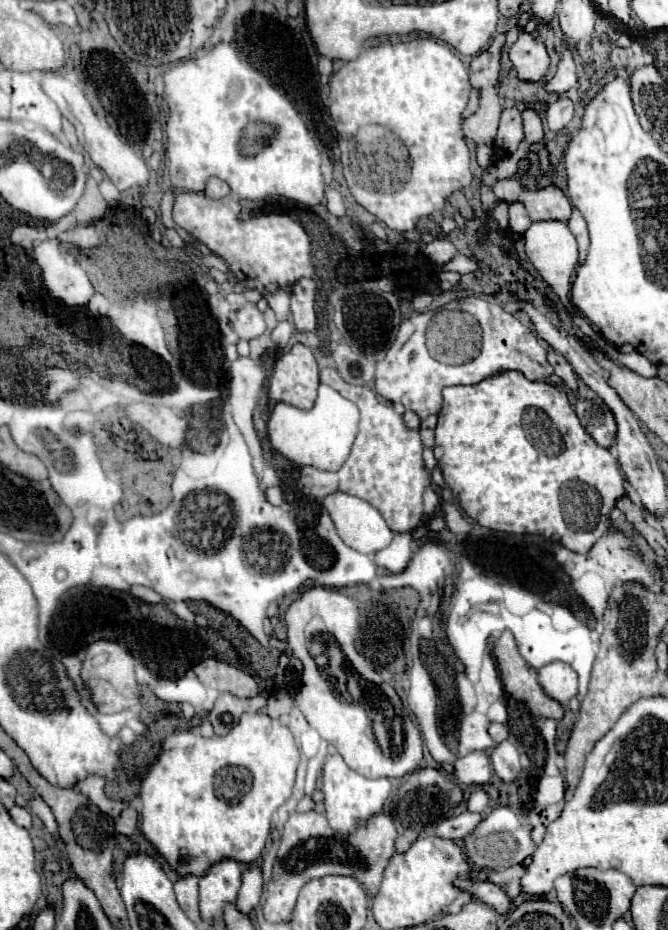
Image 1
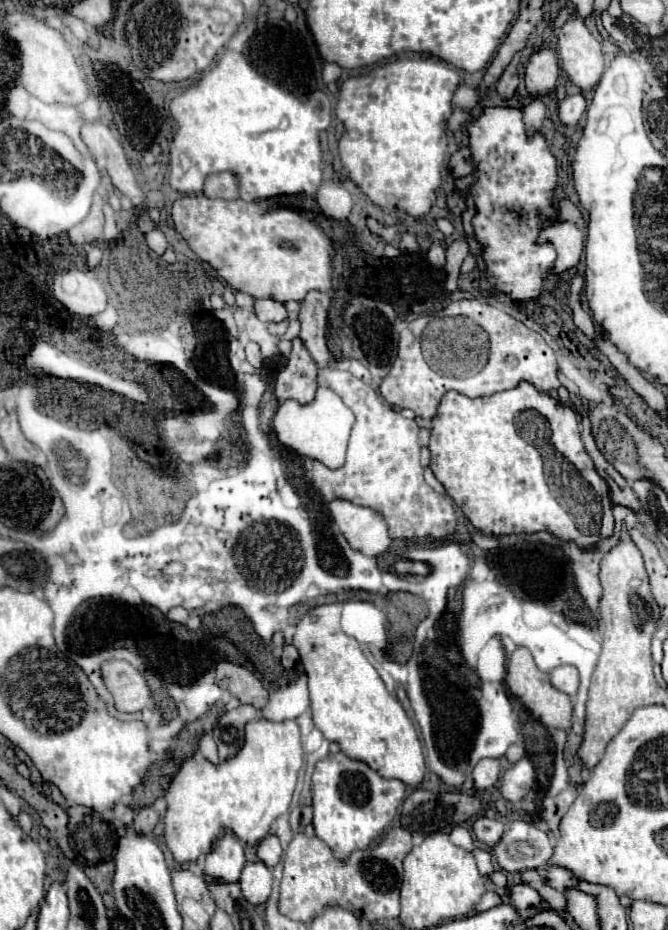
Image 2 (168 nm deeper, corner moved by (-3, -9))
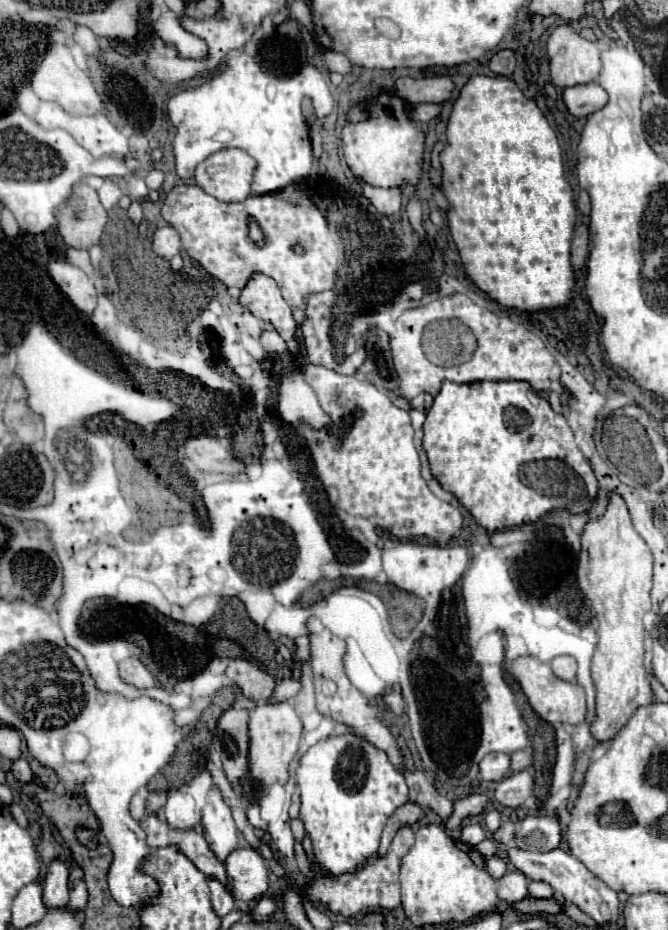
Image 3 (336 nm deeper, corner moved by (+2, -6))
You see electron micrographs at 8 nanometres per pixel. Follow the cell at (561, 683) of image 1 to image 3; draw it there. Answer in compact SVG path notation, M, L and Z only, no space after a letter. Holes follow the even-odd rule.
M558 656L552 660L552 670L558 678L566 680L566 682L576 682L576 662L570 656Z

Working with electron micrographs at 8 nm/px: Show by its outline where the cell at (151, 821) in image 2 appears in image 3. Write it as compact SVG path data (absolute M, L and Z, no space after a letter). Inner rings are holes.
M152 792L146 800L146 812L148 814L154 814L158 812L162 806L166 804L166 792Z

